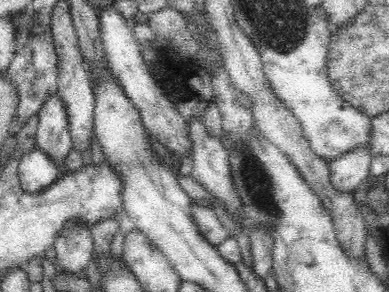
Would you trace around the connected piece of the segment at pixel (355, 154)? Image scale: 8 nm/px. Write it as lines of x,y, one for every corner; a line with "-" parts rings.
356,146
326,161
331,183
340,192
352,193
369,176
373,154
370,146

